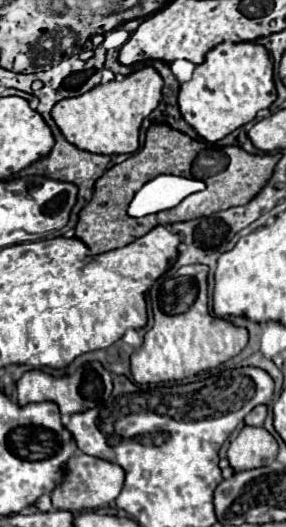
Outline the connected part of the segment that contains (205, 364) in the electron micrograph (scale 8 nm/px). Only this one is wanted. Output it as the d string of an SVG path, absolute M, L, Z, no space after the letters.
M187 265L181 267L173 277L163 275L151 287L149 295L155 323L145 333L143 345L131 355L131 375L137 383L181 381L189 375L213 369L245 349L249 337L245 329L239 329L223 319L209 315L207 271L207 265Z

